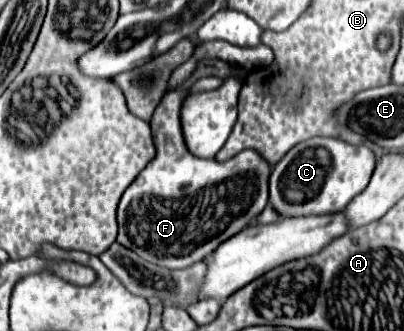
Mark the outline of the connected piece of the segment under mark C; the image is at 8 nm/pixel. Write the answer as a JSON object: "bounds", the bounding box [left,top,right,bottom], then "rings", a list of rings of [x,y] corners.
{"bounds":[270,137,374,217],"rings":[[[314,137],[298,143],[282,157],[270,175],[270,205],[280,217],[310,217],[340,213],[366,189],[374,171],[374,153],[364,145],[348,145],[340,139]]]}

